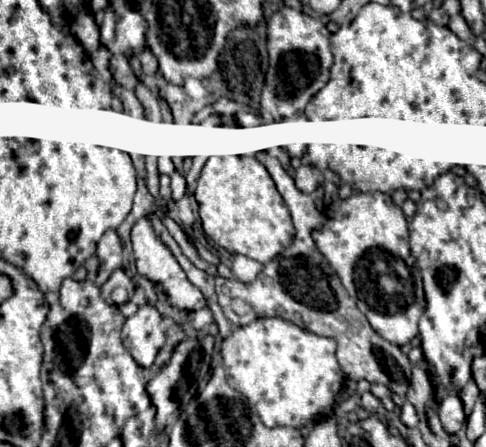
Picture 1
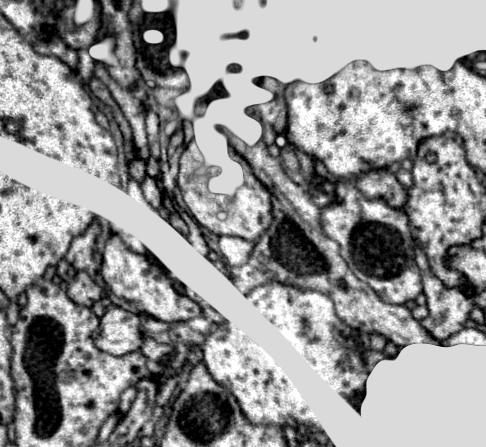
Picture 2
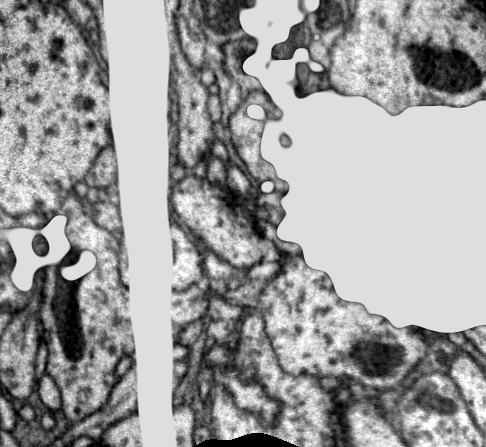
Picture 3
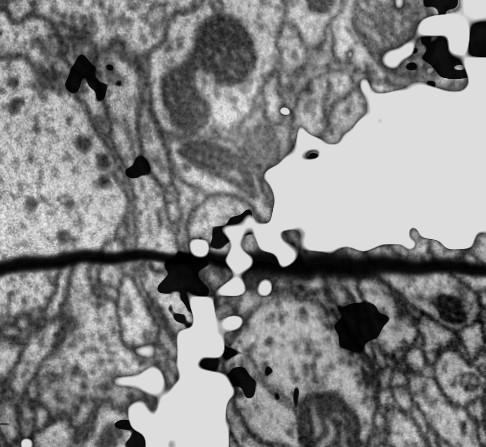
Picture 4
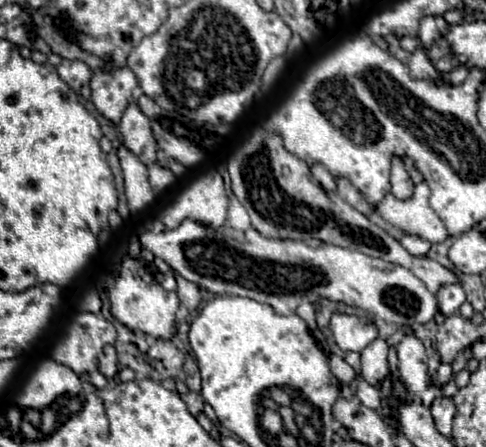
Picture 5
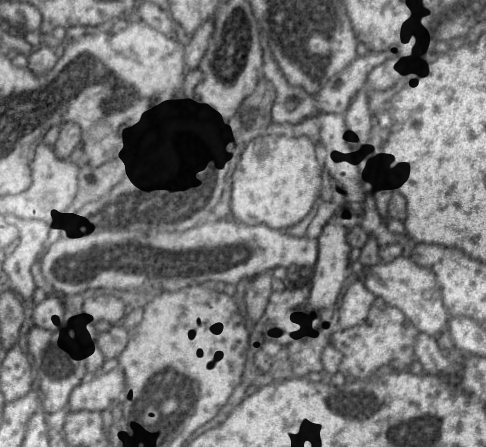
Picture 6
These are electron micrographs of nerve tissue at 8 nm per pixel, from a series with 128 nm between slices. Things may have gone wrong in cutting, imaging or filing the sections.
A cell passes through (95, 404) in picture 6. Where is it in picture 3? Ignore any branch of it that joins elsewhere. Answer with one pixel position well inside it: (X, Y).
(476, 389)

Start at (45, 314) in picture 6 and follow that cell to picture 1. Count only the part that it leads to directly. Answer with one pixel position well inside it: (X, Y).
(452, 416)

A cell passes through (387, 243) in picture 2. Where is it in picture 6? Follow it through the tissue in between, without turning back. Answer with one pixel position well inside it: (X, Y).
(99, 308)

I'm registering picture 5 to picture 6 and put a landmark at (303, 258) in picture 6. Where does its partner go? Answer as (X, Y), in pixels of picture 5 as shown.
(141, 252)

